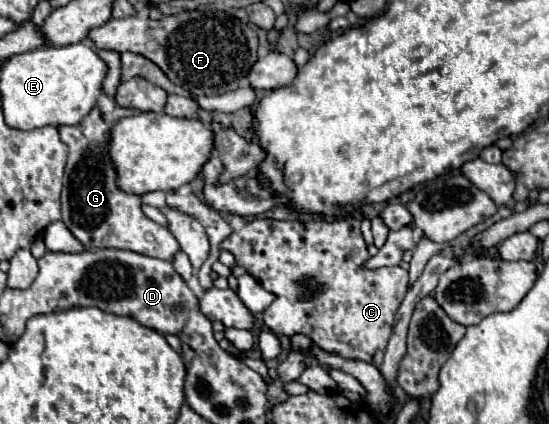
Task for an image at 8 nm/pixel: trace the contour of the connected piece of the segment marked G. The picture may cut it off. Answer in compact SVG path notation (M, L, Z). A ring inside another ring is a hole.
M94 107L82 123L60 127L60 139L68 145L68 165L62 189L62 221L72 235L88 249L128 249L170 261L174 253L180 251L174 235L142 213L142 199L138 195L124 193L116 185L116 169L108 155L110 127L102 119L98 107Z

